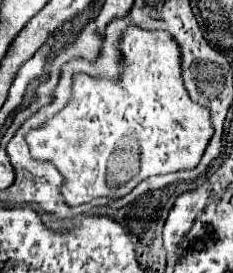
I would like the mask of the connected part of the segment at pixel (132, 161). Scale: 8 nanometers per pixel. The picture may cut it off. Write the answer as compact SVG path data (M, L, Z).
M128 25L122 33L122 41L120 41L120 53L122 53L122 59L124 59L124 71L120 73L118 79L110 79L110 77L92 77L92 75L86 75L86 73L76 73L74 81L72 81L72 99L70 103L58 111L52 119L48 119L44 125L32 129L26 133L26 143L30 147L30 155L34 161L40 161L40 163L52 163L60 175L64 177L64 183L62 183L62 197L64 197L64 203L74 207L74 205L82 205L82 203L88 203L96 197L110 197L110 199L120 199L120 197L126 197L138 183L142 183L144 179L148 177L154 177L154 175L164 175L164 173L176 173L176 171L184 171L184 169L194 169L204 151L206 151L206 145L210 143L212 135L214 135L214 127L212 127L212 121L210 121L210 111L208 107L202 107L198 103L194 103L180 79L182 75L182 67L180 67L180 45L174 41L174 37L168 33L168 31L150 31L150 29L142 29L142 27L136 27L136 25Z

